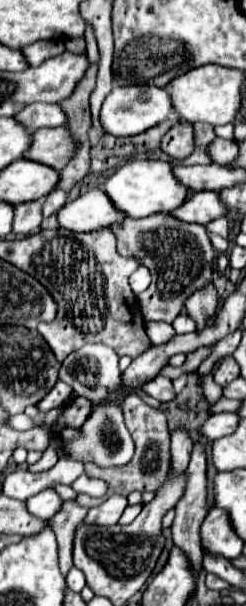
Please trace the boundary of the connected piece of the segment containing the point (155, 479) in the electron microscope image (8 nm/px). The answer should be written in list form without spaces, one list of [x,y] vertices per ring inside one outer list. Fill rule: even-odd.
[[[130,395],[124,401],[124,421],[126,427],[136,443],[134,459],[118,469],[98,469],[96,465],[86,465],[86,473],[92,479],[102,479],[108,483],[108,493],[102,499],[108,499],[110,495],[122,495],[128,497],[130,491],[154,491],[162,483],[162,477],[166,477],[166,469],[170,463],[170,431],[166,425],[166,415],[162,409],[154,409],[146,405],[142,399]]]

